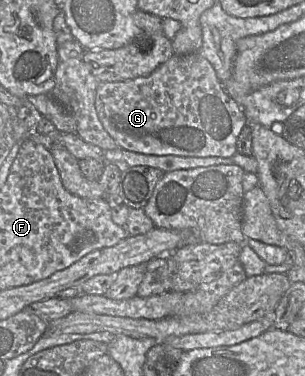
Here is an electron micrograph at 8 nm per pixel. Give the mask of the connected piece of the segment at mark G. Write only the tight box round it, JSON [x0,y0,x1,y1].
[95,52,250,158]

